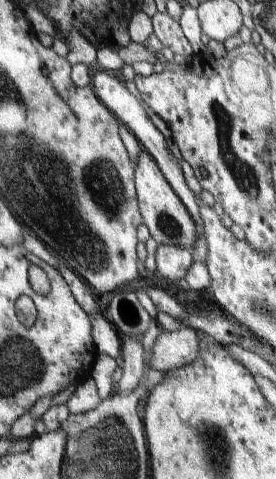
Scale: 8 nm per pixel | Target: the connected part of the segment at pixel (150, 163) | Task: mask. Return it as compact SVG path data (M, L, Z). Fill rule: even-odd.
M144 148L138 161L139 163L135 163L137 194L141 199L141 213L145 215L145 226L150 236L160 245L177 245L193 249L197 243L197 235L200 234L197 231L197 221L189 214L185 203L165 178L157 161Z

